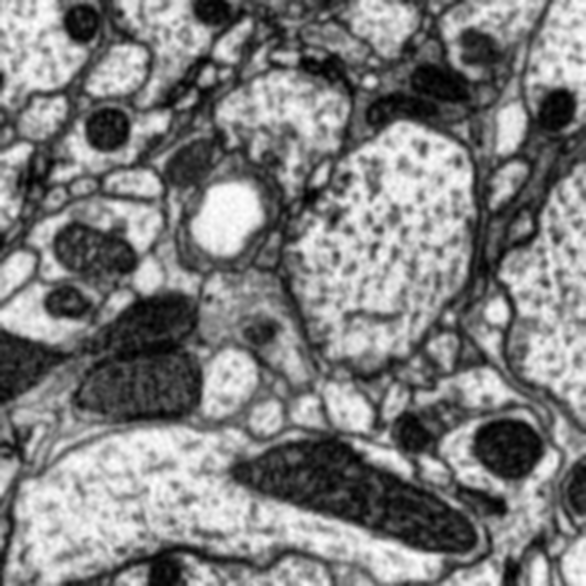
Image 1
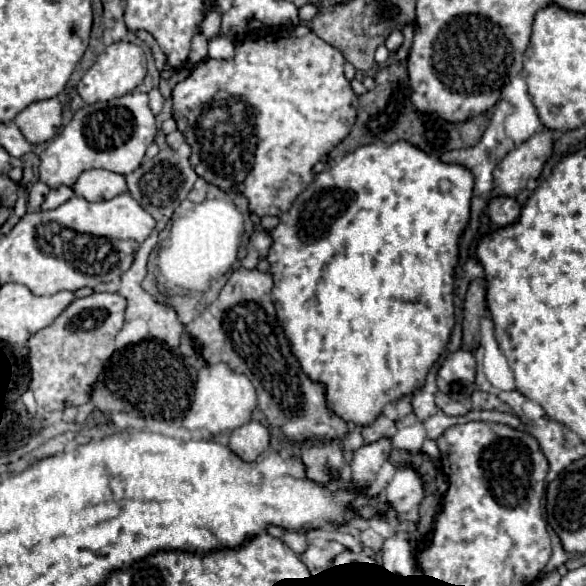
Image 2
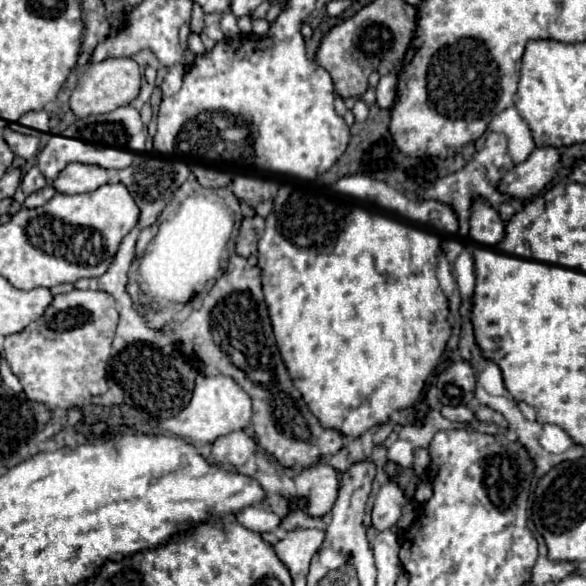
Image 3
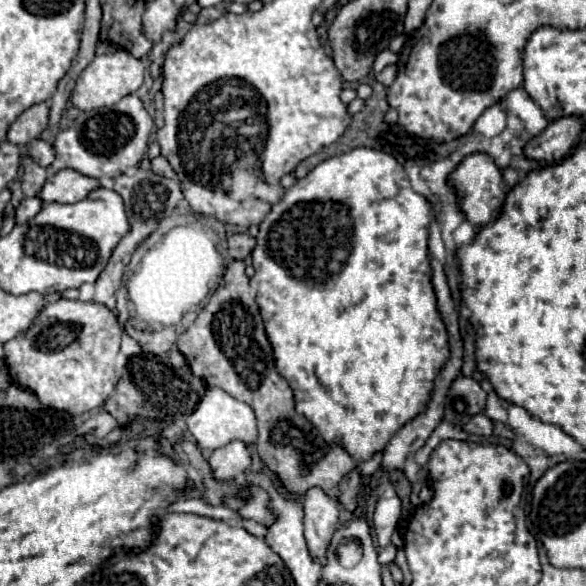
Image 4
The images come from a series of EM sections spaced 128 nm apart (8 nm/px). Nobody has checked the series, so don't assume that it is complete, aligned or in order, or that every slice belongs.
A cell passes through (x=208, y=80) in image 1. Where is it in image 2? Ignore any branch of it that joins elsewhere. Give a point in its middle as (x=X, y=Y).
(x=212, y=20)

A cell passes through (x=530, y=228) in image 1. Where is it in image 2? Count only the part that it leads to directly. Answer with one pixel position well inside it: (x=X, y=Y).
(x=502, y=212)

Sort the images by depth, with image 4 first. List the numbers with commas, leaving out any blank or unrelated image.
4, 3, 2, 1

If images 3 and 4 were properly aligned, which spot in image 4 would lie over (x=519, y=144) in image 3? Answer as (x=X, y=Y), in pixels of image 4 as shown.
(x=526, y=121)

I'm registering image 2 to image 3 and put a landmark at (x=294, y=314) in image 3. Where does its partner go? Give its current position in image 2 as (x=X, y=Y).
(x=297, y=321)

